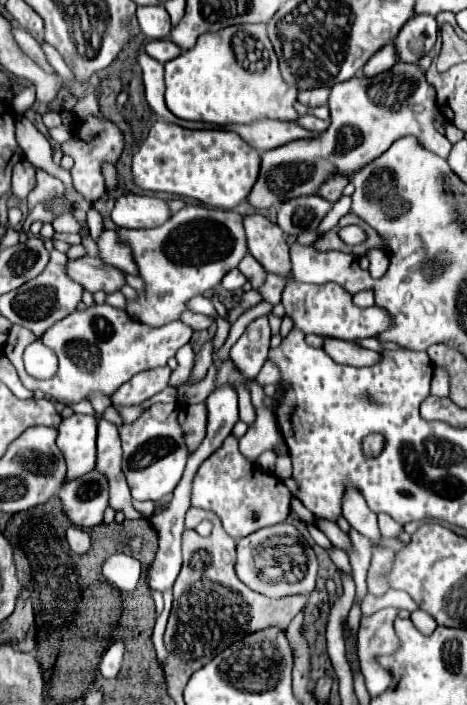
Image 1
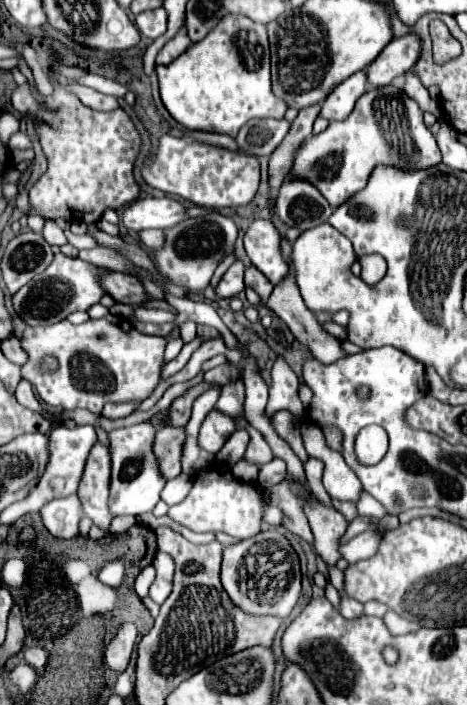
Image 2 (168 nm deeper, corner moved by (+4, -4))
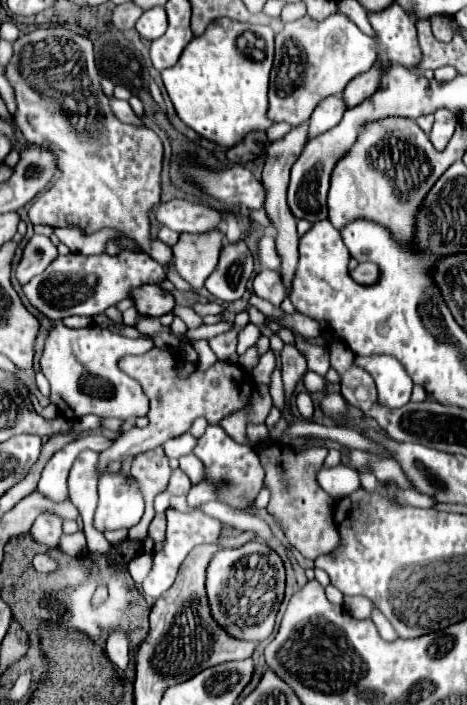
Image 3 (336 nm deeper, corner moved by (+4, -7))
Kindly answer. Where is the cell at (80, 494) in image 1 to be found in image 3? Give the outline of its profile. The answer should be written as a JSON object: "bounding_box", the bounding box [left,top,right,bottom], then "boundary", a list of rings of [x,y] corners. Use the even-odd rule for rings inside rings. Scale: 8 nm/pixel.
{"bounding_box":[30,512,64,546],"boundary":[[[44,512],[36,518],[36,522],[30,528],[30,534],[34,536],[36,542],[46,544],[46,546],[58,546],[62,538],[62,524],[64,520],[60,516],[54,516],[50,512]]]}

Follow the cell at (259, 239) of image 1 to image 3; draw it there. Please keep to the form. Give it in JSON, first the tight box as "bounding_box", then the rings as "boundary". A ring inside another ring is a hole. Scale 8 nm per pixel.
{"bounding_box":[256,234,280,270],"boundary":[[[264,234],[258,240],[256,248],[258,248],[258,260],[260,260],[260,264],[264,268],[268,268],[268,270],[278,270],[280,260],[278,260],[278,254],[276,254],[276,248],[274,248],[274,236],[272,234]]]}

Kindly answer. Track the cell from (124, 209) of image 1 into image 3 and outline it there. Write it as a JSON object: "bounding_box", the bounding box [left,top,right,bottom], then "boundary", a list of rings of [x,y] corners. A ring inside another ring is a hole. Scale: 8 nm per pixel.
{"bounding_box":[156,200,222,234],"boundary":[[[170,200],[166,204],[156,206],[156,220],[162,226],[182,234],[182,232],[208,232],[210,228],[218,228],[218,222],[222,220],[222,216],[220,216],[218,210],[202,206],[202,204],[194,204],[194,202],[188,202],[188,200]]]}

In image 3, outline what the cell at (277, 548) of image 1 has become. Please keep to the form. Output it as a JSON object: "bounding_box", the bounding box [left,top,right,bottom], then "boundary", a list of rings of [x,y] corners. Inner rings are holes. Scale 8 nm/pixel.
{"bounding_box":[206,540,286,642],"boundary":[[[258,540],[246,542],[242,548],[234,550],[218,550],[206,574],[206,592],[210,594],[210,608],[214,612],[214,620],[218,620],[218,624],[222,624],[232,636],[238,636],[240,640],[262,642],[272,634],[278,608],[284,600],[284,588],[286,588],[286,570],[282,558],[266,542]]]}

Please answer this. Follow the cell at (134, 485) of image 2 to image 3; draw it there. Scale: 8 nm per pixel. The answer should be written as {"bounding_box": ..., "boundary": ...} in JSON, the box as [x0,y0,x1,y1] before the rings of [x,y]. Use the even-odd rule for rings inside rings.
{"bounding_box":[94,472,144,530],"boundary":[[[126,472],[102,474],[98,482],[100,502],[94,514],[94,526],[98,530],[132,528],[144,514],[144,498],[138,480]]]}

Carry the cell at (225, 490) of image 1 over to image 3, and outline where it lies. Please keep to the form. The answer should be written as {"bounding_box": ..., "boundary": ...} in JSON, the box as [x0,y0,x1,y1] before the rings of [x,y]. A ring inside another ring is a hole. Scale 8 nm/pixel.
{"bounding_box":[142,508,222,600],"boundary":[[[192,508],[186,514],[178,514],[178,510],[166,510],[166,518],[168,518],[168,530],[166,530],[166,546],[156,552],[154,556],[154,566],[152,572],[148,574],[148,578],[142,584],[144,596],[152,596],[154,600],[160,598],[172,584],[174,578],[178,574],[180,564],[184,562],[184,558],[188,556],[188,552],[196,546],[196,544],[206,544],[206,542],[216,542],[218,536],[222,534],[222,522],[208,516],[206,512],[202,512],[200,508]]]}

